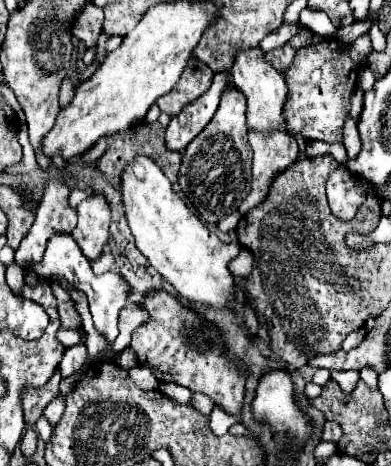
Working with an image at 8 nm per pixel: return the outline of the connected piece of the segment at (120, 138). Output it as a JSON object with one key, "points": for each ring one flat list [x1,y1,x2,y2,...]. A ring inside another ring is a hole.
{"points":[[140,122,140,124,134,126,134,128,128,128,128,130,124,130,124,132,112,134,112,136,108,138,108,148,106,148,106,152,104,152,102,158,98,160,98,168,100,168,100,172,104,172,104,176,106,176,116,188,120,188,120,172,122,172,122,168,126,166,126,162,134,160,134,156,138,156,138,154,144,154,144,156,152,158,154,162,158,162,158,166,160,166,162,172,170,178,170,182,176,182,176,174,178,174,178,166,180,166,180,158,182,158,182,156,180,156,178,152,170,152,170,150,166,148,166,144,164,144,164,128,162,128,158,122,154,122,154,124]]}

